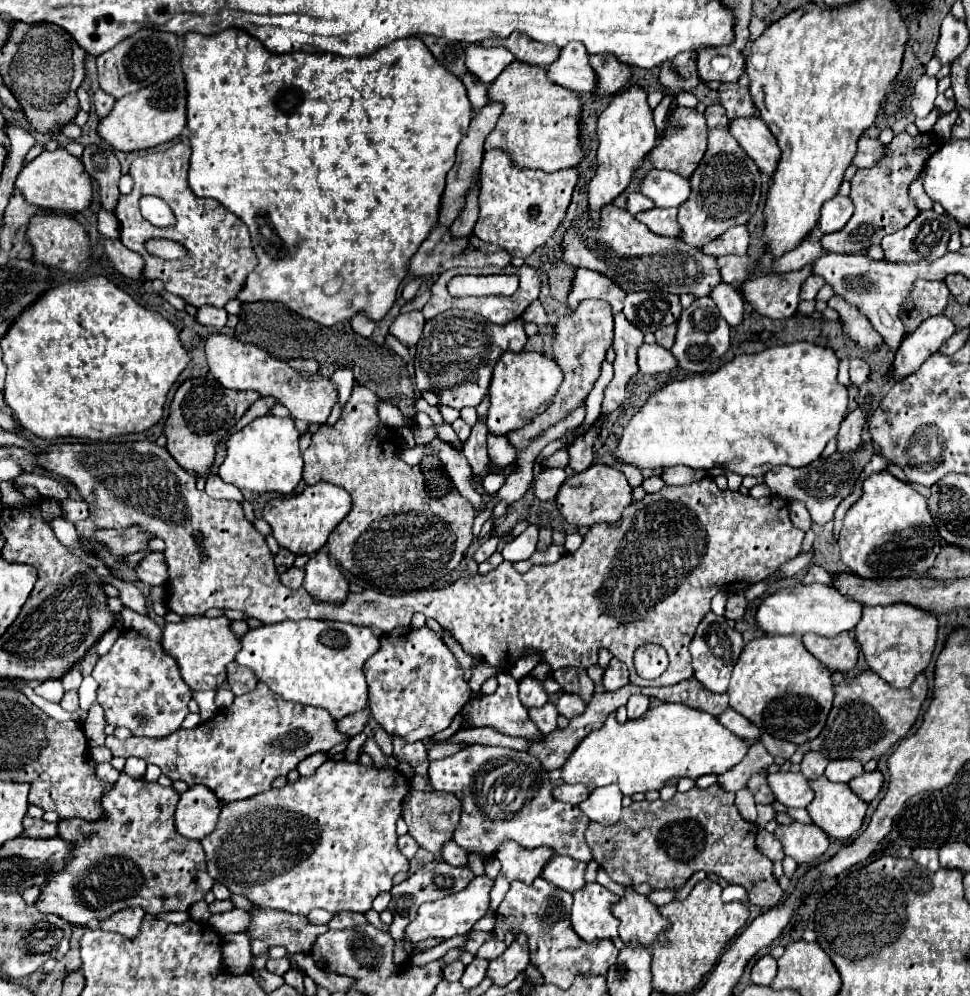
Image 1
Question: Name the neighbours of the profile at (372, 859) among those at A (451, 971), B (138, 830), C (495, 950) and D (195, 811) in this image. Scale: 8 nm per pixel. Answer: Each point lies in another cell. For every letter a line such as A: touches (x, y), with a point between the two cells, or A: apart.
A: apart
B: touches (205, 861)
C: apart
D: touches (216, 823)

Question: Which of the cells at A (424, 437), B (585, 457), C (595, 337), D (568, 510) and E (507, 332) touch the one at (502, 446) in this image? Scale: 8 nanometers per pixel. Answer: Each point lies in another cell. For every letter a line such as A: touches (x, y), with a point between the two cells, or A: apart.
A: apart
B: apart
C: touches (511, 445)
D: apart
E: apart

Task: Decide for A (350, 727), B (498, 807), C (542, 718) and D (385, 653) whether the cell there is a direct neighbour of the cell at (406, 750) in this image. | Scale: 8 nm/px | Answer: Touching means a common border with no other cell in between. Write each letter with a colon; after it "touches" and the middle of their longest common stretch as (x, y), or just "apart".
A: apart
B: touches (429, 776)
C: apart
D: touches (409, 741)

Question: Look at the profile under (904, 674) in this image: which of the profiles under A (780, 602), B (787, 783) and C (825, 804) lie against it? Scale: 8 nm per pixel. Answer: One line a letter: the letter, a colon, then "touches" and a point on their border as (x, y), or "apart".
A: touches (858, 620)
B: apart
C: apart

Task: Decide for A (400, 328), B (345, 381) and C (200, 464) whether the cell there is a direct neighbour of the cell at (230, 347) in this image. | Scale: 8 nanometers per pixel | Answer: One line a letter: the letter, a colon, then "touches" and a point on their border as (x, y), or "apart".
A: apart
B: touches (337, 387)
C: touches (232, 388)

